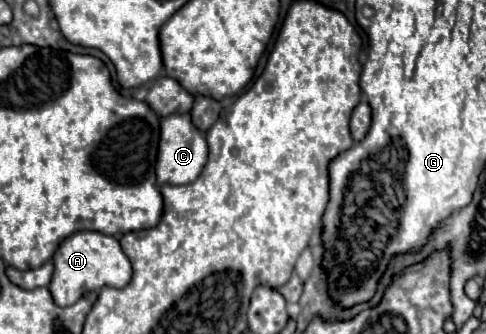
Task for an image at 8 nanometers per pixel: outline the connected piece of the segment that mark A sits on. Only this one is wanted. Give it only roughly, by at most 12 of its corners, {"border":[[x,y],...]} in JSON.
{"border":[[76,232],[54,252],[48,286],[70,306],[124,288],[132,264],[114,236]]}

